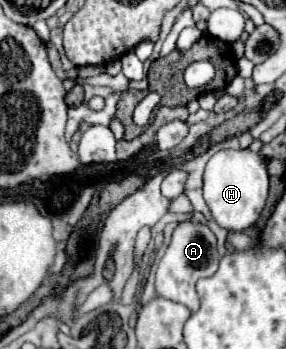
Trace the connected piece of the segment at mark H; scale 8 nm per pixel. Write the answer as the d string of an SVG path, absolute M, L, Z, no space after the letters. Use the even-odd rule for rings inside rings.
M223 149L217 151L203 173L203 199L211 211L211 217L217 221L219 227L229 231L245 231L249 229L265 201L269 191L269 173L267 173L267 161L249 149Z

